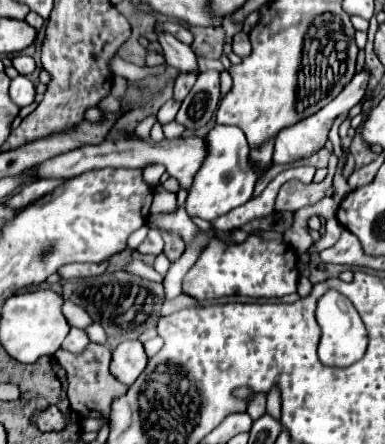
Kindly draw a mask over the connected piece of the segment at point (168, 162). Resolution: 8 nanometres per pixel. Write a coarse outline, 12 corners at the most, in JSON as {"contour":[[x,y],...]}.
{"contour":[[199,135],[137,141],[141,167],[161,163],[189,191],[207,157]]}

